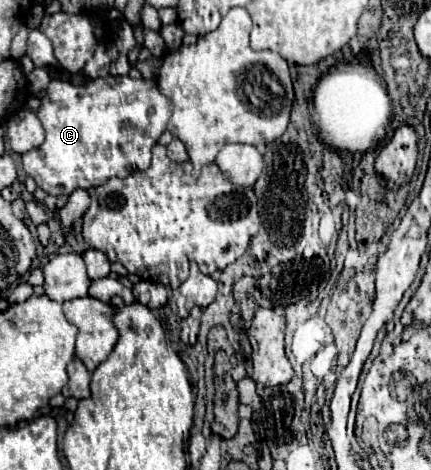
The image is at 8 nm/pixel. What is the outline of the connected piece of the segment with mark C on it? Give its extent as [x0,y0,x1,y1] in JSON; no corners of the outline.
[23,76,171,196]

